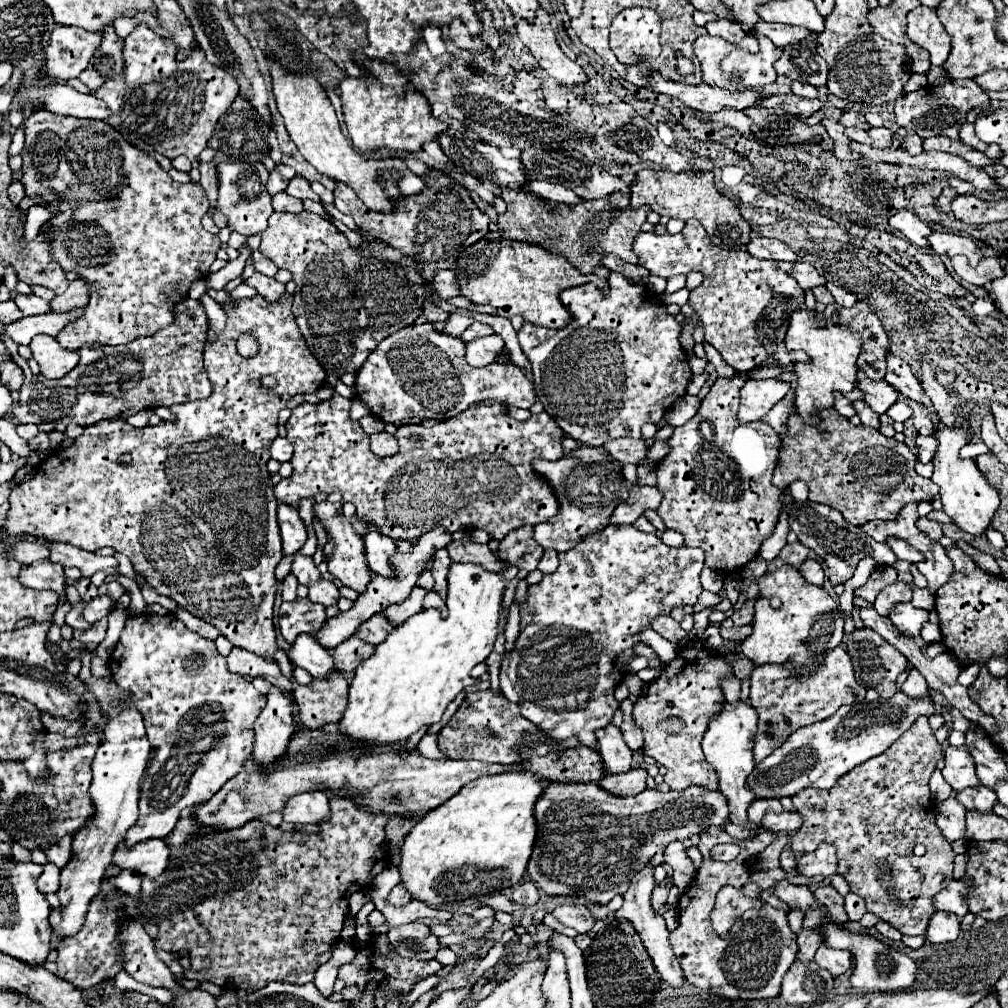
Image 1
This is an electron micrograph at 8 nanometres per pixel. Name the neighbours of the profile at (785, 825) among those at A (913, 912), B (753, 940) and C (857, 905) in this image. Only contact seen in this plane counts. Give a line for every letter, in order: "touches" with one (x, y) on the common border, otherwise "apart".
A: touches (802, 822)
B: touches (769, 830)
C: apart

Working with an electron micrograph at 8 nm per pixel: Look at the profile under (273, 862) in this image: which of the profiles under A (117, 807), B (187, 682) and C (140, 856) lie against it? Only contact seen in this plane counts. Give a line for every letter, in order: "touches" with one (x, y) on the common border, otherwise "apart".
A: touches (84, 920)
B: touches (179, 817)
C: touches (167, 863)

